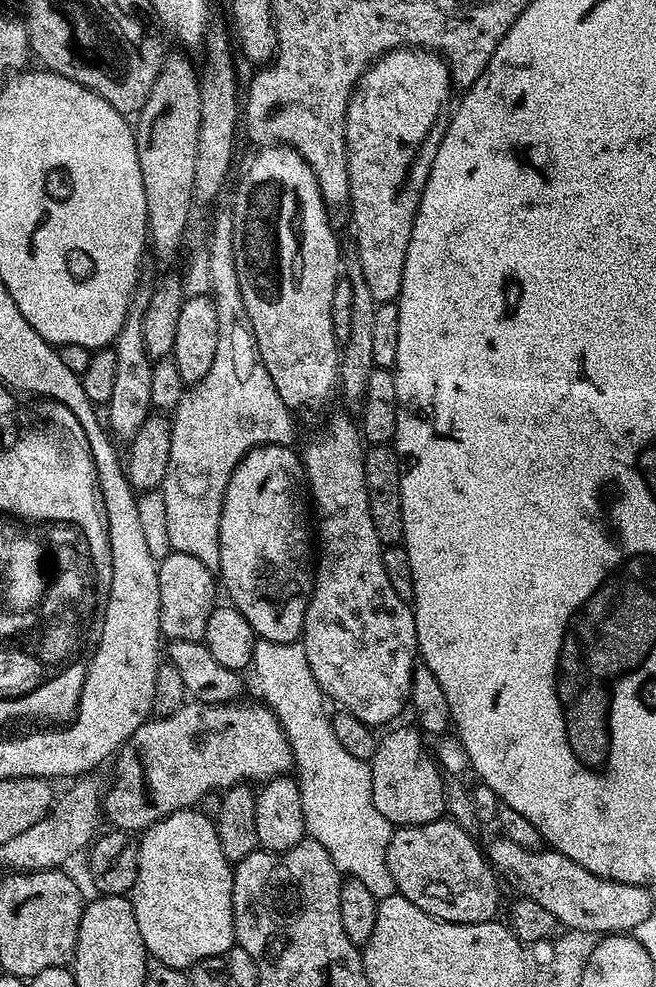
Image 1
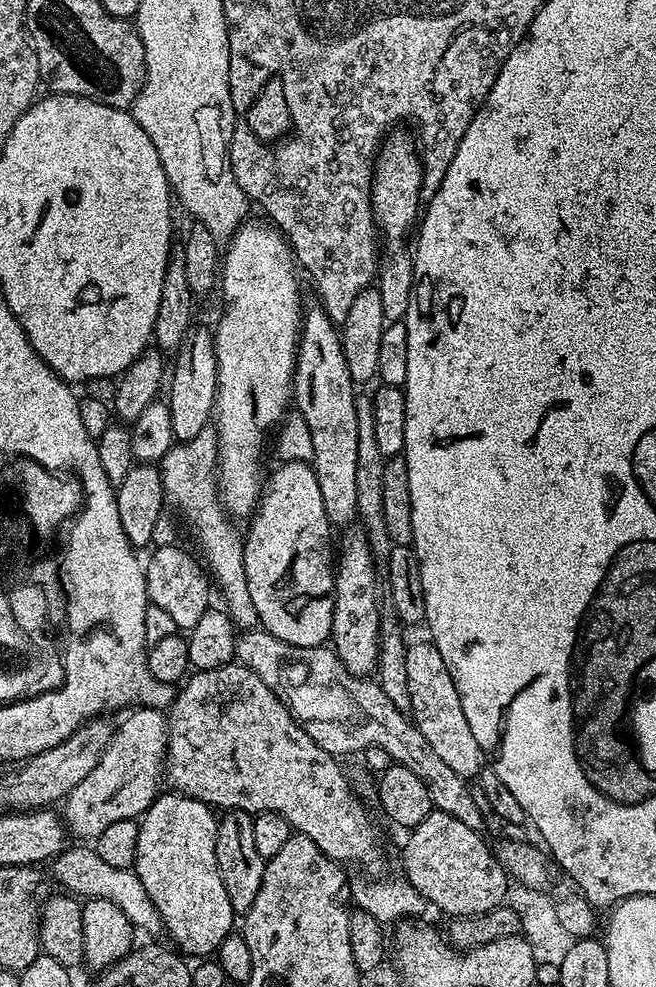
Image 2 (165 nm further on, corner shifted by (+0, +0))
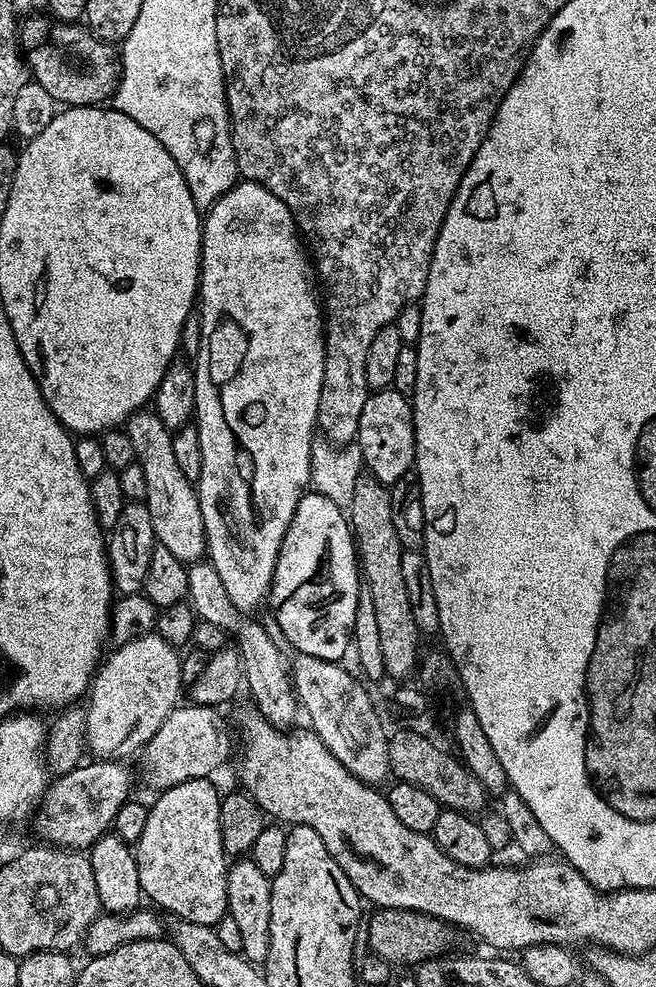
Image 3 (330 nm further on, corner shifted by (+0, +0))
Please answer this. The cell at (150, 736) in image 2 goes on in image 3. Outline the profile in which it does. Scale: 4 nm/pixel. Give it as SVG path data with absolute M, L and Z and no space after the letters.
M185 703L177 706L162 726L158 734L142 749L144 756L144 780L155 790L173 788L187 780L202 780L211 777L215 768L220 768L228 760L228 732L224 720L216 708L204 704Z

